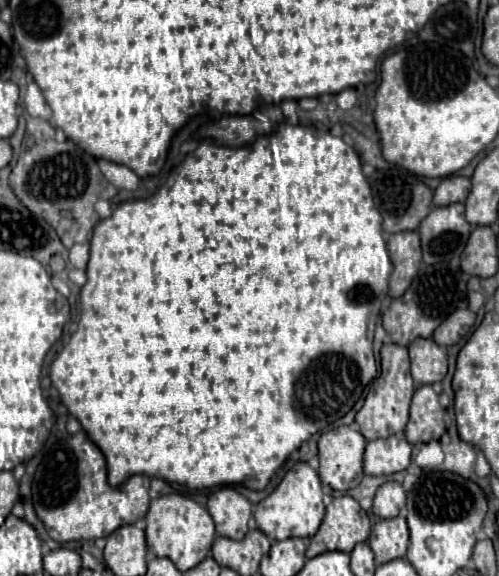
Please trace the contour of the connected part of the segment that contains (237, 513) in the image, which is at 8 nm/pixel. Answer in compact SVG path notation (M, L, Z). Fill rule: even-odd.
M222 487L208 497L208 511L216 523L216 533L230 539L242 539L248 533L252 503L230 487Z

